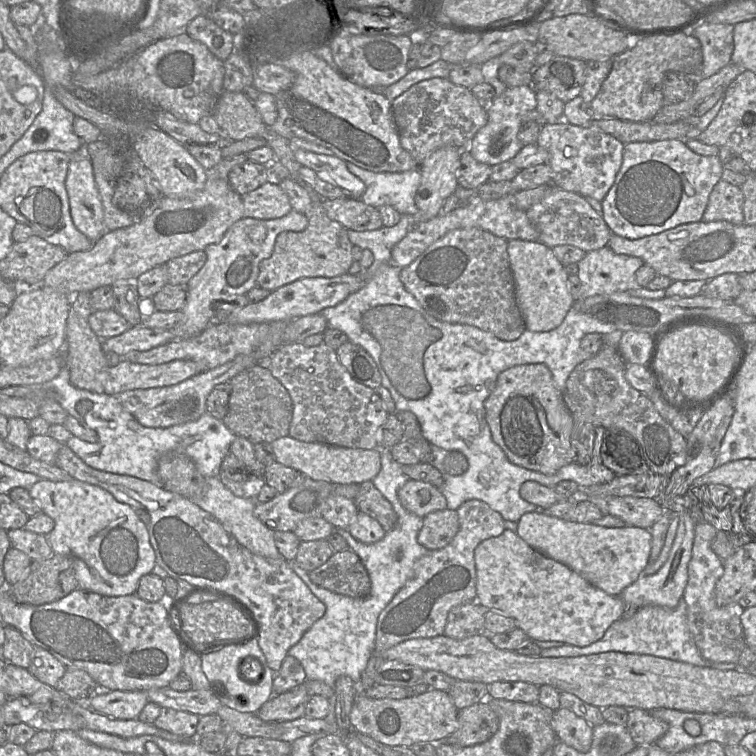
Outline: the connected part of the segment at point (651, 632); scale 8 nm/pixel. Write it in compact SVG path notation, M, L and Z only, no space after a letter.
M680 599L678 605L675 608L666 608L658 605L646 605L635 611L632 615L626 615L625 617L620 618L619 620L613 622L609 628L606 630L602 638L588 646L585 647L576 647L572 645L563 645L557 648L548 648L542 649L540 656L541 657L577 657L585 656L591 654L599 654L603 652L623 652L631 654L641 654L641 655L652 655L660 658L666 658L674 661L684 662L692 664L695 666L701 667L710 667L720 670L729 670L735 669L736 665L732 663L725 662L712 662L704 659L692 638L690 630L687 624L687 605L683 599Z

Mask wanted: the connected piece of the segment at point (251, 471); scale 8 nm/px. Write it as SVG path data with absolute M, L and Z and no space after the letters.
M229 452L221 463L218 477L235 496L256 498L266 484L263 477L265 467L256 459L256 463L246 468L235 455Z

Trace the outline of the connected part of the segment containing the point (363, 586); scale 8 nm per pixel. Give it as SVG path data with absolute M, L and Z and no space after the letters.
M350 549L333 552L318 568L308 572L317 586L354 598L365 598L371 592L369 574L359 556Z

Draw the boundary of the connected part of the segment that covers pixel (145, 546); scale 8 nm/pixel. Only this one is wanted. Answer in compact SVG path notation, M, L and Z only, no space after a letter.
M41 479L28 490L42 512L54 520L54 528L45 536L54 554L71 559L78 588L104 596L136 593L140 578L152 572L156 564L156 556L149 540L147 525L138 518L134 508L128 504L119 503L103 488L76 479L67 481Z

